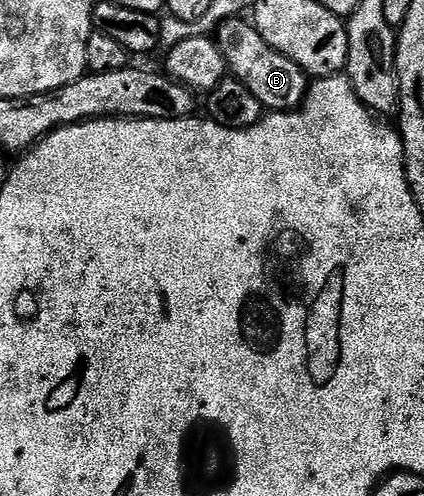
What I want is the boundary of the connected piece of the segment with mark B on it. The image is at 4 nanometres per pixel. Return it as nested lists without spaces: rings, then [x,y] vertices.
[[[249,19],[226,20],[218,28],[216,33],[218,49],[224,54],[229,75],[239,80],[256,98],[260,98],[263,109],[270,112],[292,112],[301,109],[306,101],[306,94],[310,91],[311,81],[292,58],[280,54],[260,34],[260,30],[254,27]]]

